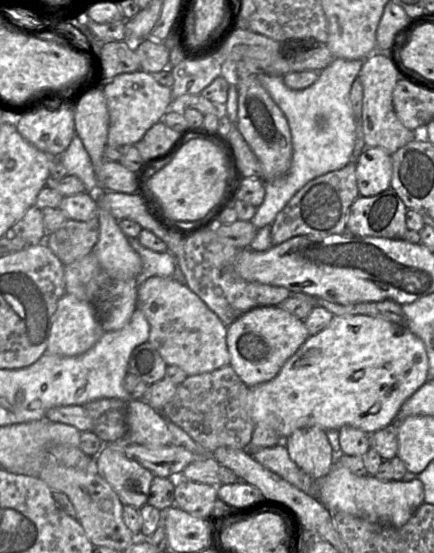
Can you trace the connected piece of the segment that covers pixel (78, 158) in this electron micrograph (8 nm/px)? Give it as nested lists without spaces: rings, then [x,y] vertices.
[[[79,136],[73,137],[70,145],[61,155],[61,160],[68,175],[74,175],[83,182],[85,192],[95,194],[99,191],[93,164]]]

